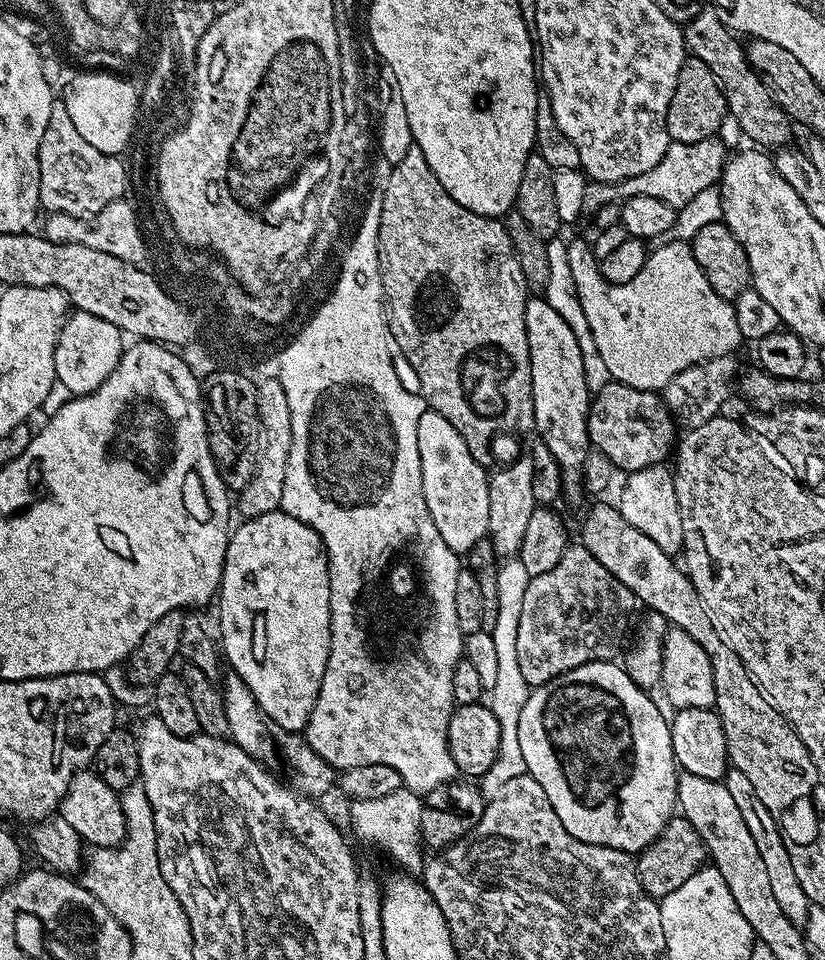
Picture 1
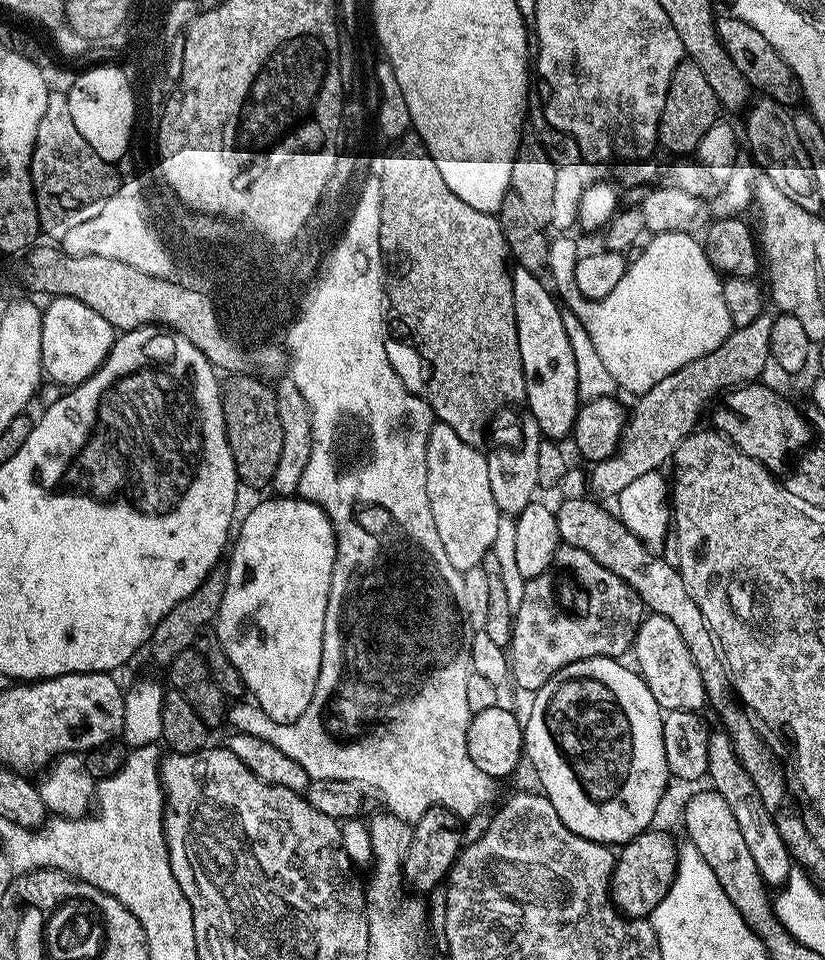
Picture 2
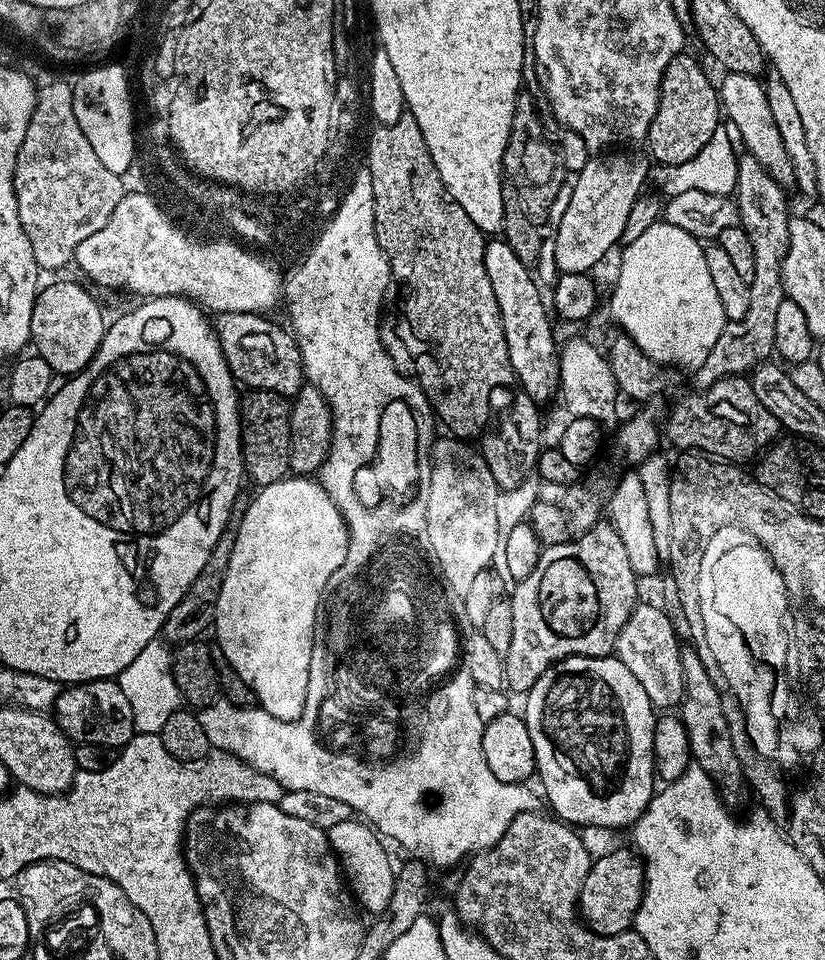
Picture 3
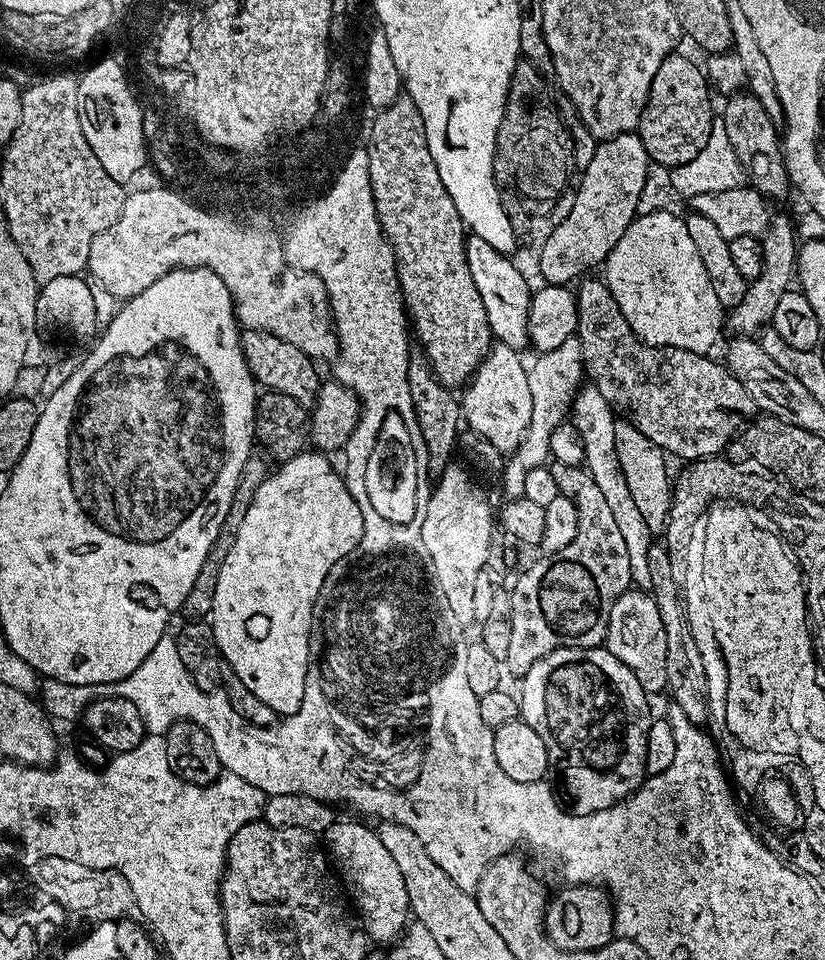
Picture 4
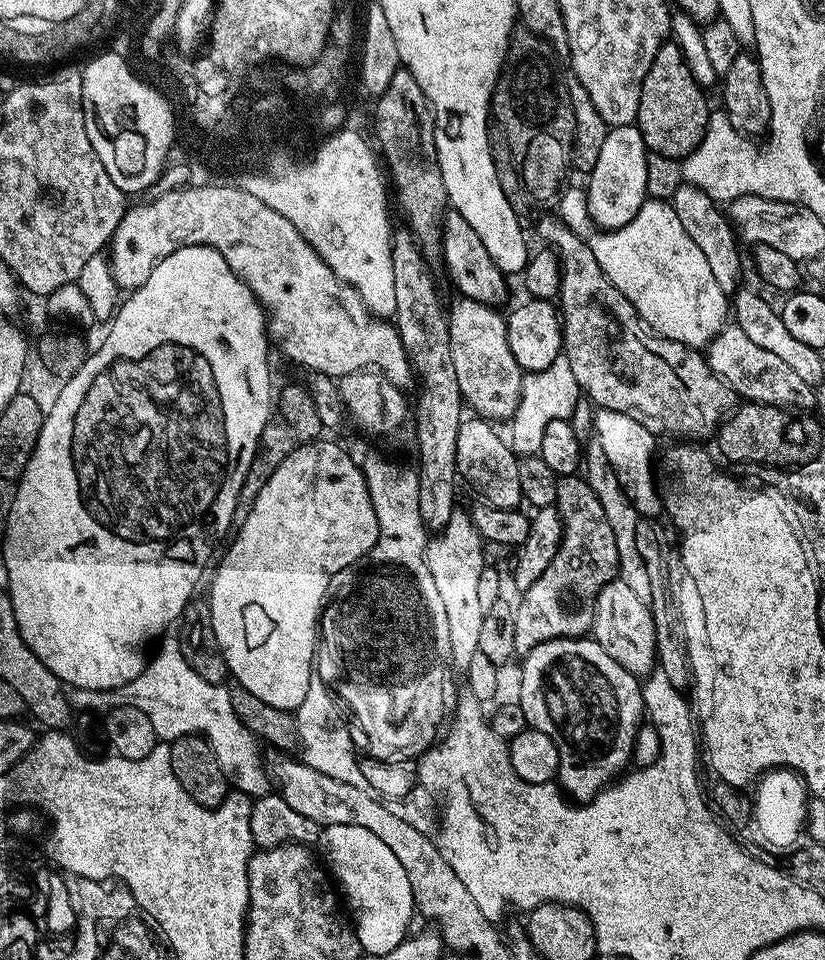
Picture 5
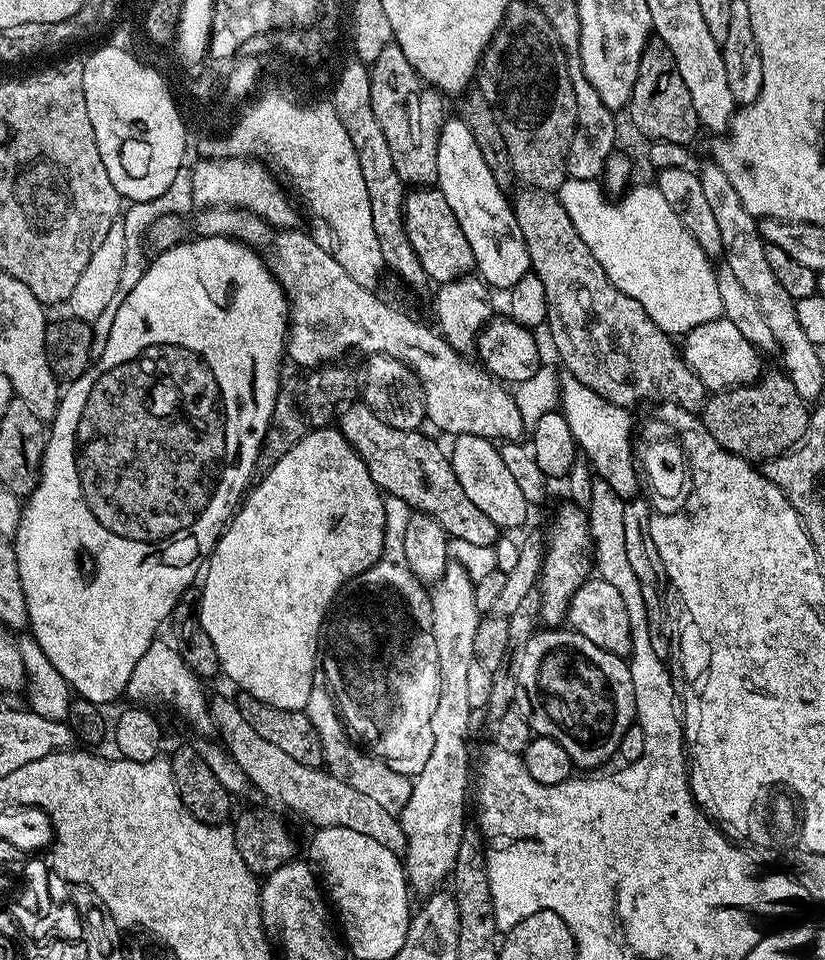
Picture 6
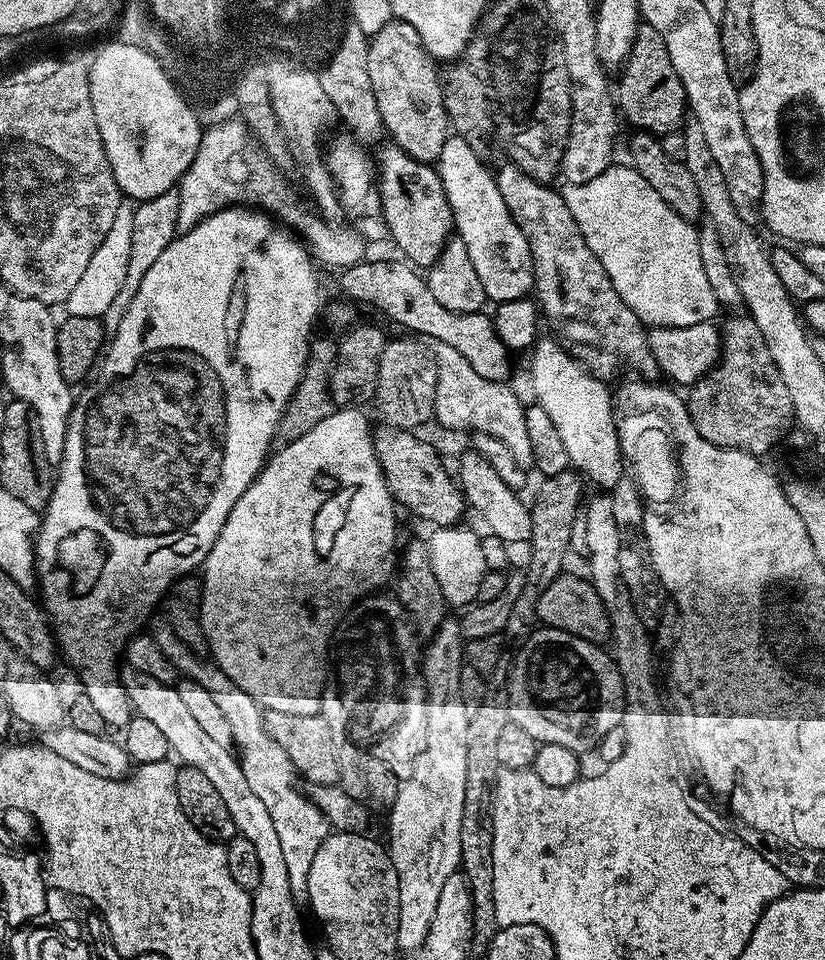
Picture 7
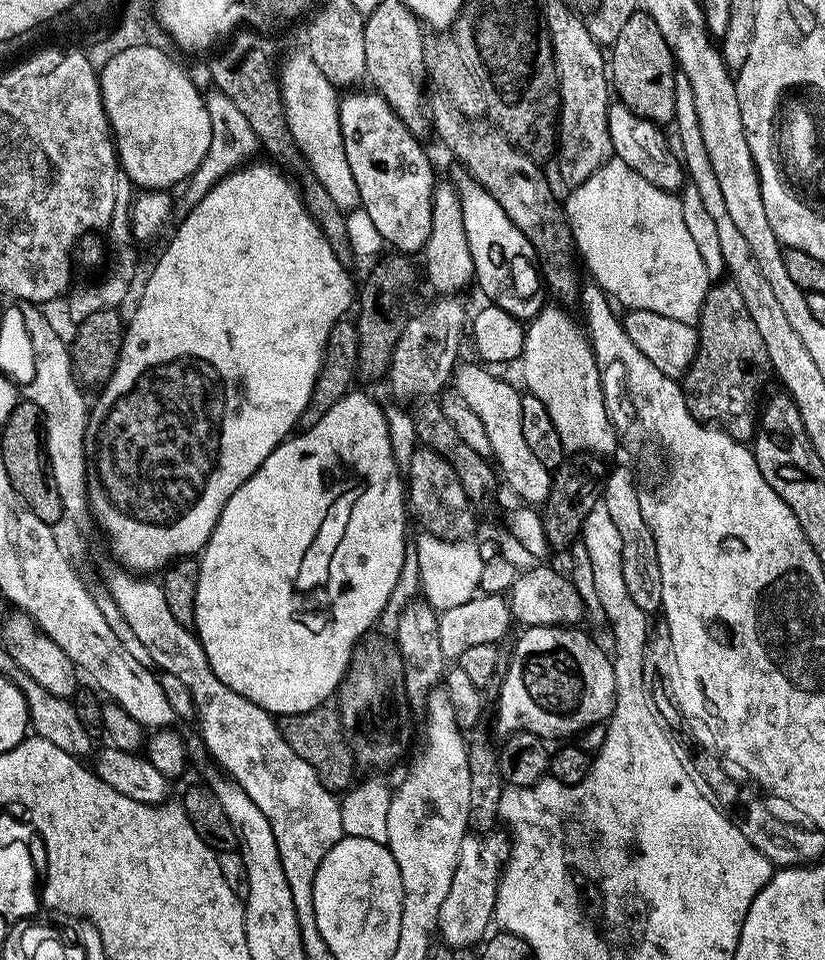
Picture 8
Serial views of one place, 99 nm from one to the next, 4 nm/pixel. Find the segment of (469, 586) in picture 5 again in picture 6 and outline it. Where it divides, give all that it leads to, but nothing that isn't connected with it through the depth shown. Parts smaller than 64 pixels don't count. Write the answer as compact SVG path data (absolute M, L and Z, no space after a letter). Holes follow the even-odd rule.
M455 562L449 563L447 569L440 576L440 579L436 581L434 585L434 591L431 593L432 606L430 609L430 623L434 626L434 642L438 642L438 662L440 663L440 673L442 674L442 690L438 694L438 707L434 710L434 722L430 722L430 730L434 730L434 750L430 750L430 758L426 758L426 766L422 766L418 770L418 775L413 779L413 793L410 794L410 800L406 803L406 806L401 810L398 815L400 825L404 831L404 842L406 845L406 851L402 856L402 863L406 869L406 875L408 878L408 887L413 893L416 892L420 895L420 898L427 898L432 895L433 891L441 887L440 884L445 883L446 877L451 873L452 869L456 867L456 859L458 858L458 846L462 842L464 837L464 829L466 827L466 821L464 821L464 799L469 799L470 796L470 772L468 776L468 727L472 724L472 716L474 716L474 709L470 706L467 692L468 671L470 666L474 663L476 655L474 654L474 630L478 630L478 622L481 618L481 612L478 610L478 606L474 602L474 590L476 585L470 578L470 574L466 574L466 570L460 564Z

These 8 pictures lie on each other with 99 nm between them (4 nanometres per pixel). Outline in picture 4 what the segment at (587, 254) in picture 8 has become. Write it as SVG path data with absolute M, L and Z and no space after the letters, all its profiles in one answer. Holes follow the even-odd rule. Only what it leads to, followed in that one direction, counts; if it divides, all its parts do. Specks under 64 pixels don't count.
M672 210L637 216L622 234L606 261L606 283L620 303L620 313L637 330L648 328L654 348L677 348L711 353L720 336L726 312L706 278L706 266L698 258L683 219Z

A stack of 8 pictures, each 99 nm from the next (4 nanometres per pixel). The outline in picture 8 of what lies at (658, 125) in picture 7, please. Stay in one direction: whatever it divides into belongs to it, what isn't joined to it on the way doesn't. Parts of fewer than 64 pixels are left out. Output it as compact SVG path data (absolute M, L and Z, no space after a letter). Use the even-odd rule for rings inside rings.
M637 10L630 14L629 20L622 25L618 38L610 45L610 80L619 103L630 106L634 114L646 118L650 122L667 126L675 121L674 86L678 65L672 56L670 46L666 46L666 38L662 38L662 30L658 30L658 22L650 18L650 14Z

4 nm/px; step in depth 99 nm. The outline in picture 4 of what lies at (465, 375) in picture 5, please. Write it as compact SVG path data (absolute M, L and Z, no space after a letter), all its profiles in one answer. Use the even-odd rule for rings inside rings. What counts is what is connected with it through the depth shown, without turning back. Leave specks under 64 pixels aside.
M499 342L493 343L472 379L467 381L464 396L462 392L462 412L467 427L469 424L479 439L490 442L501 454L511 454L519 446L533 413L533 399L527 381L528 368L525 362L520 361L520 356L517 349Z

